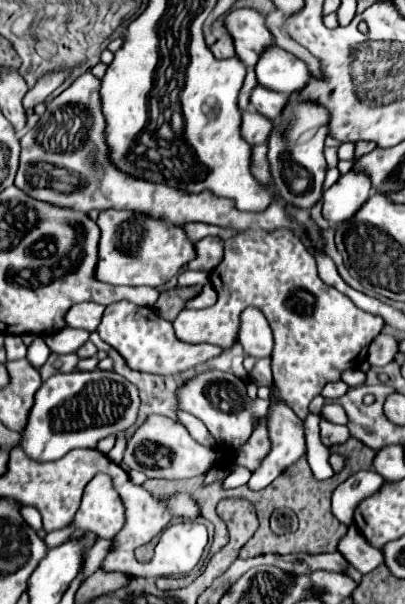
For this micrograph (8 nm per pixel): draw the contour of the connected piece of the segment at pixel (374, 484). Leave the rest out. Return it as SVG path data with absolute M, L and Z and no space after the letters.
M359 471L353 477L349 477L333 491L335 517L341 523L351 525L357 503L361 503L361 499L367 499L369 495L375 495L381 489L381 485L383 485L383 477L375 471Z

